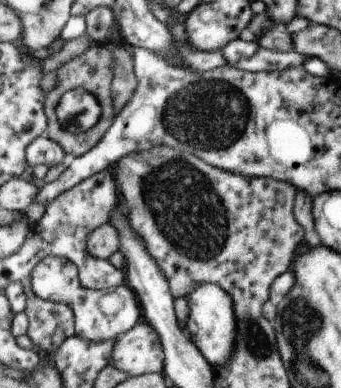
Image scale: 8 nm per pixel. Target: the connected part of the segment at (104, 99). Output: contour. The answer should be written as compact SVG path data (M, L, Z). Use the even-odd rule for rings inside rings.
M91 44L81 56L61 64L55 72L55 78L57 78L57 84L55 88L45 94L45 100L43 100L43 110L45 110L45 116L47 116L47 130L45 130L45 136L51 138L53 142L57 142L65 154L71 154L73 158L79 158L83 154L87 154L101 138L103 134L107 132L107 128L111 126L113 118L115 118L115 106L113 106L113 96L111 96L111 90L109 90L109 82L113 78L113 58L111 58L111 50L105 46L105 44ZM69 90L85 90L89 94L93 94L99 102L99 108L101 108L101 116L97 120L97 124L87 130L87 132L79 132L79 134L73 134L69 130L65 130L59 120L57 120L57 114L55 114L55 108L57 108L57 102L59 98L69 92Z

